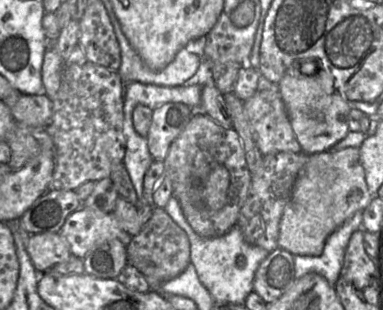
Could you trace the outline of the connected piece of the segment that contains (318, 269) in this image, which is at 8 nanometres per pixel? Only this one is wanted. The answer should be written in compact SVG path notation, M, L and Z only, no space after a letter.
M362 211L356 212L326 239L319 256L294 255L295 278L308 273L323 276L331 286L335 286L343 266L346 247L353 232L362 228Z

